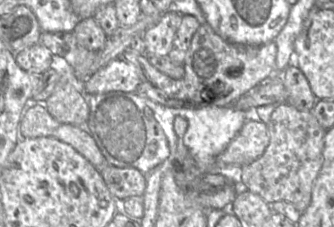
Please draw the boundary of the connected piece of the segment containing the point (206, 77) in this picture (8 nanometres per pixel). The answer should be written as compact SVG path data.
M202 22L192 37L181 79L173 79L160 72L149 62L146 54L128 48L122 57L137 69L140 95L169 107L201 108L233 106L241 95L277 72L276 55L275 41L257 46L231 43L219 36L208 23Z

